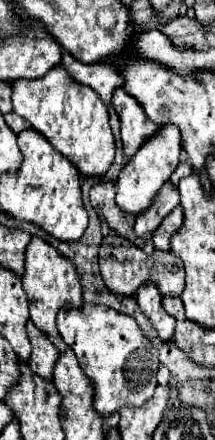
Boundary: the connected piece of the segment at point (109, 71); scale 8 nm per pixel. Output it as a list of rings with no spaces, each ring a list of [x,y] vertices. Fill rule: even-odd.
[[[64,52],[62,62],[68,66],[68,72],[72,72],[72,78],[76,78],[76,82],[84,82],[92,86],[106,102],[110,102],[112,90],[124,84],[124,78],[120,76],[120,68],[112,66],[112,62],[84,64],[72,58],[68,52]]]

